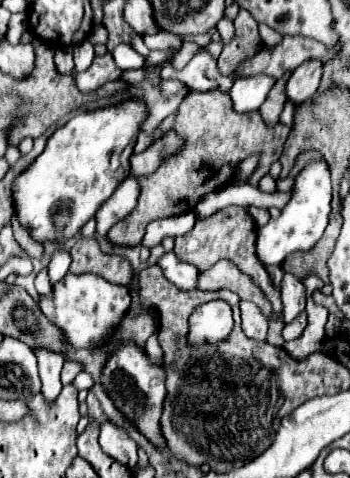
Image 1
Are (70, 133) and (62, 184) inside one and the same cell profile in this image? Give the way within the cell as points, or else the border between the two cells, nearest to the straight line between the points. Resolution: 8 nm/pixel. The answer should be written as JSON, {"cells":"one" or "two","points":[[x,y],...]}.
{"cells":"one","points":[[56,160]]}

